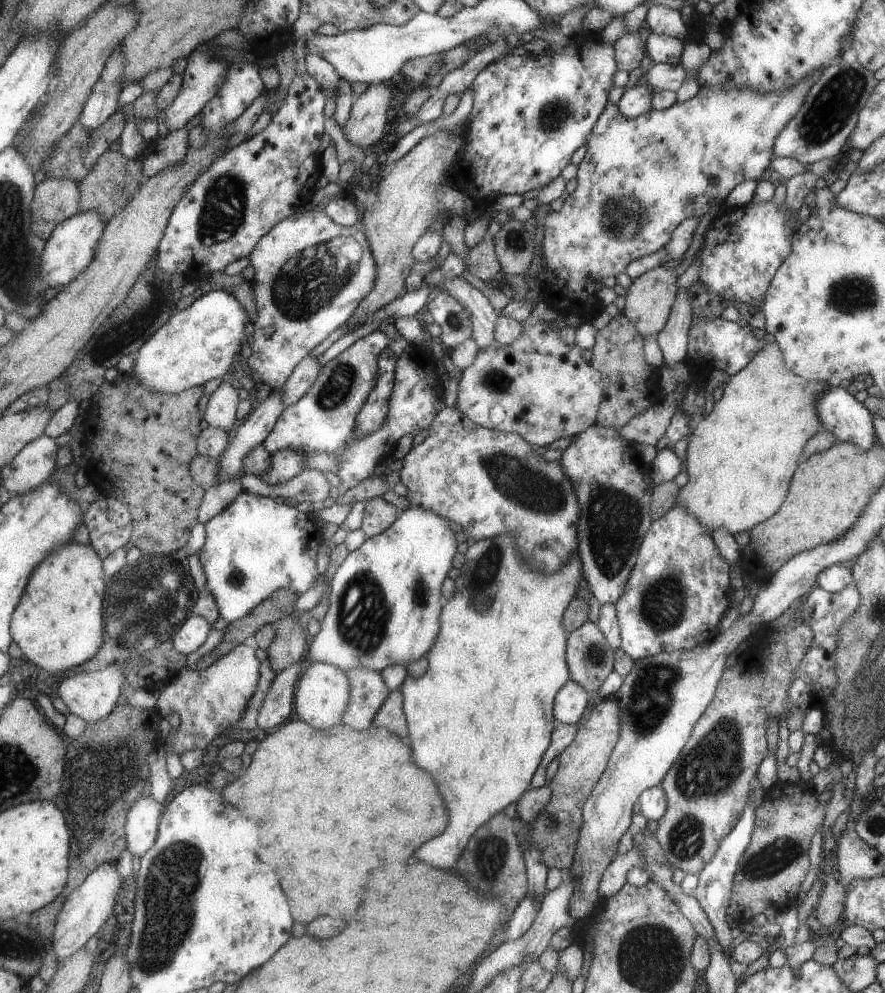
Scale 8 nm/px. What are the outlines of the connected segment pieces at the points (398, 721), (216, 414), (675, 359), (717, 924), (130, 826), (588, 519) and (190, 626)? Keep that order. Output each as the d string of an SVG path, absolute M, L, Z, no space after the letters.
M399 688L392 690L392 692L389 691L385 702L377 709L372 718L371 726L385 727L398 737L406 739L408 726L405 726L404 710L401 710L401 693Z
M229 377L223 379L207 403L204 414L206 422L211 427L221 427L233 434L239 424L240 401L239 390L231 384Z
M679 287L664 328L654 336L662 352L663 364L668 367L686 360L688 328L692 317L687 289Z
M750 802L744 806L740 817L737 819L736 825L724 836L723 841L720 842L716 848L713 856L708 860L708 864L698 873L698 883L694 890L695 900L699 906L705 911L709 922L716 934L716 939L724 950L727 958L730 952L727 951L730 947L731 940L735 938L739 930L733 927L726 914L726 908L730 901L730 888L732 885L732 878L734 877L736 866L739 858L744 853L745 847L749 844L750 835L752 834L754 821L754 811L751 808Z
M152 796L141 797L134 802L127 815L126 831L128 848L132 855L142 856L155 844L160 820L165 807Z
M594 423L570 440L559 462L575 488L580 507L576 552L583 563L583 580L597 602L615 604L635 564L643 536L651 528L649 505L654 484L650 465L641 460L634 443L621 438L618 429Z
M191 615L182 622L180 629L174 636L175 648L183 654L191 654L199 650L211 632L211 623L201 615Z

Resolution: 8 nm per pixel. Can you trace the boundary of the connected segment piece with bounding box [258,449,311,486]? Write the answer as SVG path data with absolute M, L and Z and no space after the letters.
M293 449L278 450L272 454L270 469L258 477L268 485L280 485L305 469L303 461L309 455L311 454L298 453Z

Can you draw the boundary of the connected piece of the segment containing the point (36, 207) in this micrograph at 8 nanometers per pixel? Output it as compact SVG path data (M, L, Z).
M47 176L36 186L32 202L33 232L48 241L57 225L81 211L80 202L78 181Z

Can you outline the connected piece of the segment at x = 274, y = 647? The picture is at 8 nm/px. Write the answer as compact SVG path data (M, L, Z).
M298 614L287 615L278 623L276 639L267 652L278 674L291 663L296 663L303 656L307 632L297 622Z

